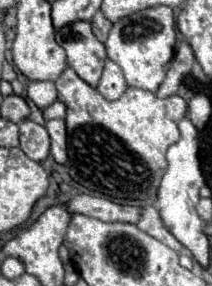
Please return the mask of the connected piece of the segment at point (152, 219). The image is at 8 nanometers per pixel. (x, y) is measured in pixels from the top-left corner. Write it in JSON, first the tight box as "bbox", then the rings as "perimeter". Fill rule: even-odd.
{"bbox":[136,206,182,252],"perimeter":[[[144,206],[144,210],[142,210],[142,218],[138,220],[136,226],[138,226],[142,232],[150,234],[152,238],[156,238],[156,240],[164,242],[166,246],[170,246],[172,250],[176,250],[176,252],[182,250],[180,242],[178,242],[178,240],[164,228],[164,224],[162,224],[162,220],[160,220],[160,214],[158,214],[158,210],[156,210],[154,206]]]}

